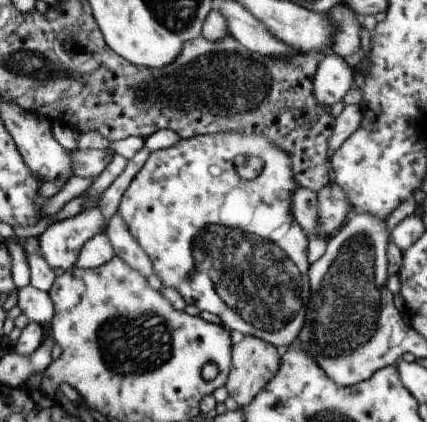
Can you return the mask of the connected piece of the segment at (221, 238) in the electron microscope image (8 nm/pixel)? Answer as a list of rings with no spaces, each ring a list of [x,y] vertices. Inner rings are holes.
[[[219,133],[219,135],[201,135],[193,139],[183,139],[175,147],[160,149],[150,152],[150,155],[143,167],[135,175],[129,187],[123,194],[119,205],[121,217],[125,219],[131,235],[137,239],[137,243],[145,250],[145,253],[153,260],[155,275],[161,280],[163,286],[177,289],[183,299],[189,305],[195,305],[200,311],[208,311],[219,317],[222,325],[229,331],[239,331],[244,336],[255,336],[277,347],[291,346],[299,340],[302,335],[301,329],[305,325],[305,315],[309,307],[308,293],[312,291],[310,284],[310,263],[307,259],[308,248],[310,247],[310,234],[305,231],[302,225],[295,219],[291,205],[293,195],[299,189],[299,181],[291,163],[291,157],[285,149],[277,147],[269,137],[257,135],[257,133]],[[254,154],[262,158],[264,166],[262,172],[253,179],[243,179],[239,171],[235,169],[235,159],[239,155]]]

